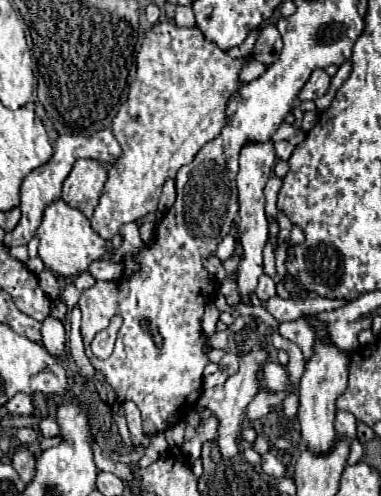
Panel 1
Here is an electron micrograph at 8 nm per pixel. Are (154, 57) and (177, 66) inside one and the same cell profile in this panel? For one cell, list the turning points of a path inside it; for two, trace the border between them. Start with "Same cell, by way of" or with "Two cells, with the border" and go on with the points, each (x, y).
Same cell, by way of (158, 48)

